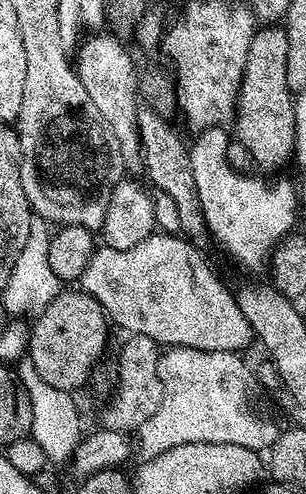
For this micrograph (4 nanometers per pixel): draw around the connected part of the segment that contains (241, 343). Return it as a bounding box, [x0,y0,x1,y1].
[79,234,253,354]

